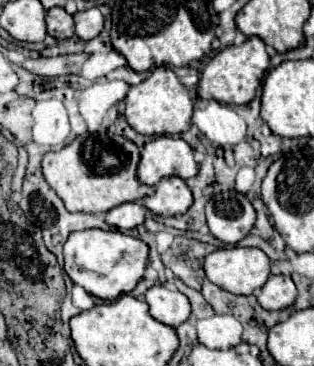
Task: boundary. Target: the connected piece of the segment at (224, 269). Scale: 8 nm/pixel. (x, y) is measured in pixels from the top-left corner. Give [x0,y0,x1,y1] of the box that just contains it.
[204,248,270,296]

